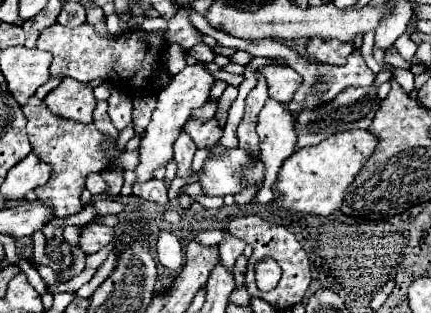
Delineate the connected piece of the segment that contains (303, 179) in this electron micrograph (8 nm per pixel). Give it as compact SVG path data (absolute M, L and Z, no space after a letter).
M355 130L355 132L339 132L339 136L331 136L323 140L323 144L301 148L293 156L289 156L277 182L273 184L275 200L271 202L273 208L291 214L305 214L305 216L329 216L341 208L347 188L365 166L367 158L375 152L377 138L369 130Z

